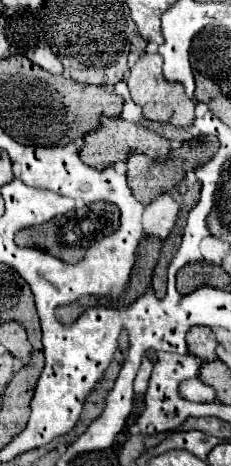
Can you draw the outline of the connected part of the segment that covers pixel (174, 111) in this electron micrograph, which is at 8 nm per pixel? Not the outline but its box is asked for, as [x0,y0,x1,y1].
[129,52,195,126]

